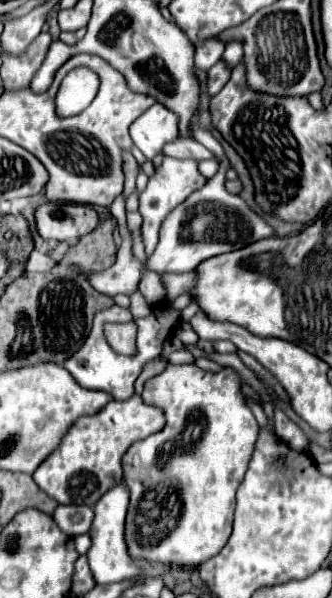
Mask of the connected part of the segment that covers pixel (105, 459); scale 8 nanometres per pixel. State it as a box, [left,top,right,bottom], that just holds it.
[33,395,165,505]

